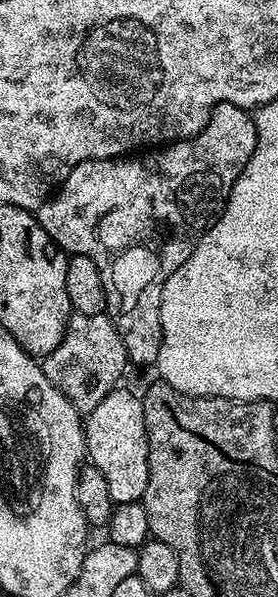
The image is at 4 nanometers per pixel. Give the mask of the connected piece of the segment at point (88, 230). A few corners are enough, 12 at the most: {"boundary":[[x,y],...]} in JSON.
{"boundary":[[232,103],[194,137],[80,163],[36,210],[63,251],[130,245],[106,313],[153,366],[162,292],[256,147]]}

